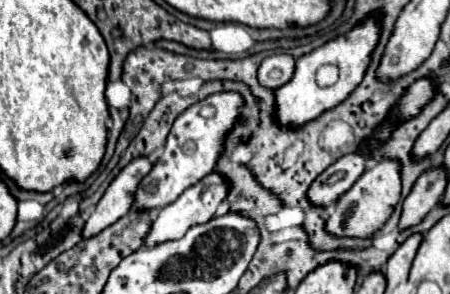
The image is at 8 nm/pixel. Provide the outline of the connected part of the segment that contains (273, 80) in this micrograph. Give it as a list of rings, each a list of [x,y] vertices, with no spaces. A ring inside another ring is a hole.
[[[273,54],[259,66],[259,82],[267,88],[281,88],[295,74],[295,58],[291,54]]]

